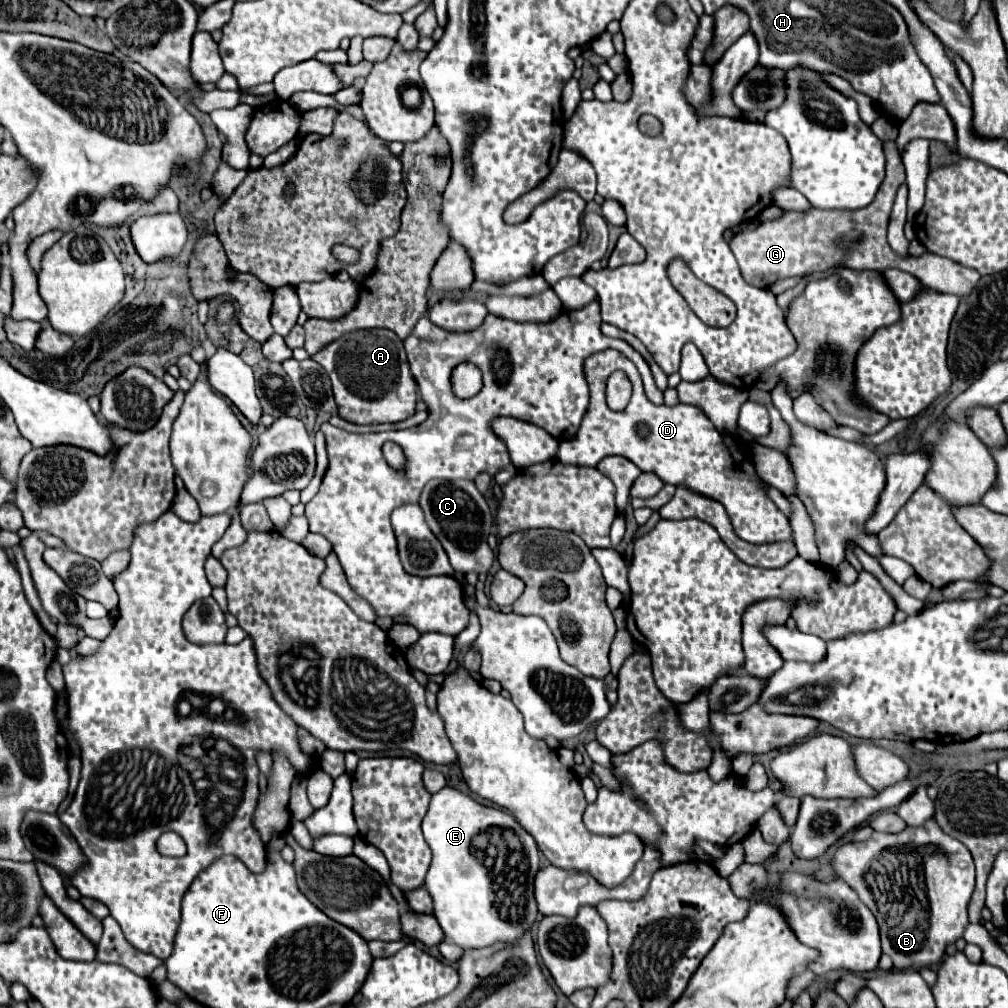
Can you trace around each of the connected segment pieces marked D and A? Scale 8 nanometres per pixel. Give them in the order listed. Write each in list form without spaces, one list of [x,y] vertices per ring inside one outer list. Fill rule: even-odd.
[[[603,350],[597,352],[593,356],[589,356],[585,360],[585,378],[589,384],[589,408],[585,418],[581,420],[579,430],[575,432],[573,438],[563,440],[559,444],[559,452],[557,452],[557,460],[561,460],[563,464],[589,464],[595,466],[601,458],[605,456],[625,456],[627,460],[631,460],[633,464],[637,464],[637,468],[641,468],[641,472],[653,472],[659,478],[677,478],[679,484],[691,484],[691,488],[703,496],[711,496],[713,500],[721,502],[729,514],[729,520],[733,524],[733,532],[752,544],[763,544],[769,542],[777,542],[777,540],[791,540],[791,532],[789,532],[789,522],[787,516],[767,498],[767,494],[761,490],[759,486],[759,476],[755,474],[755,467],[752,462],[750,450],[744,443],[739,441],[731,434],[719,434],[715,430],[715,426],[709,422],[709,418],[699,410],[693,408],[689,404],[677,404],[677,406],[655,406],[649,404],[649,400],[645,400],[645,392],[641,388],[641,376],[637,376],[637,368],[633,368],[633,362],[625,360],[625,356],[621,356],[621,352],[617,350]],[[615,370],[623,370],[627,374],[627,378],[633,384],[633,394],[631,400],[627,404],[627,408],[623,412],[613,412],[607,402],[605,402],[605,384],[609,374],[613,374]],[[645,424],[647,426],[647,434],[639,436],[637,434],[637,426]]]
[[[357,330],[325,344],[315,356],[333,384],[339,416],[355,424],[401,422],[415,414],[417,384],[409,370],[403,340],[391,330]]]

